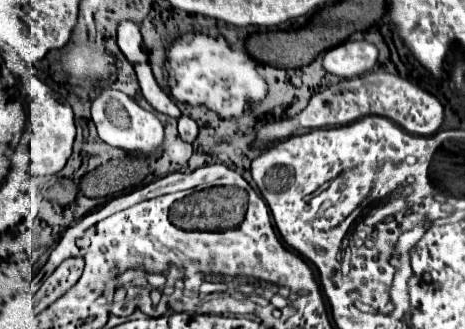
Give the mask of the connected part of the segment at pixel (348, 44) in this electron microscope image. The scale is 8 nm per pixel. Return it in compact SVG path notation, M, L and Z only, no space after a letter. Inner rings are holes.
M353 37L323 55L323 67L343 79L363 75L377 63L377 47L365 37Z

